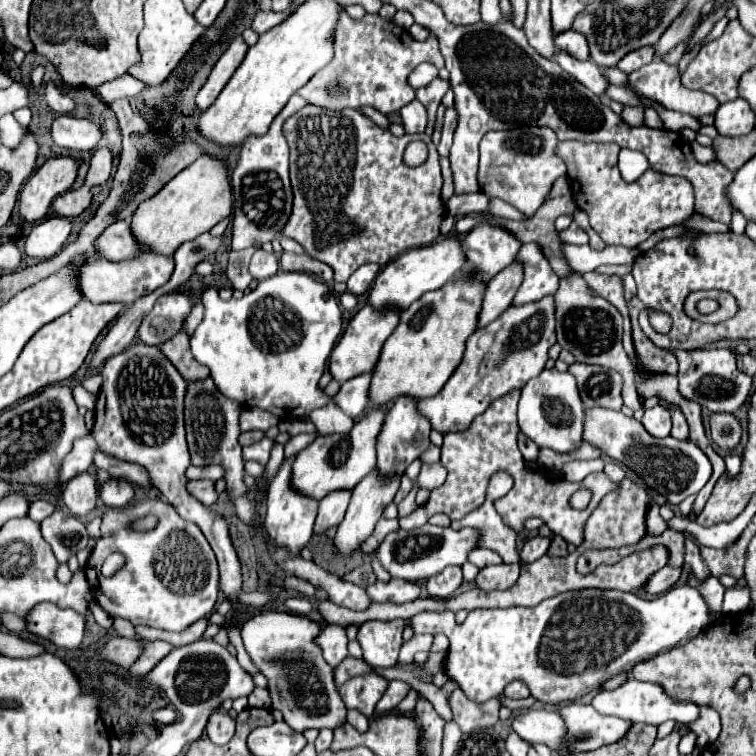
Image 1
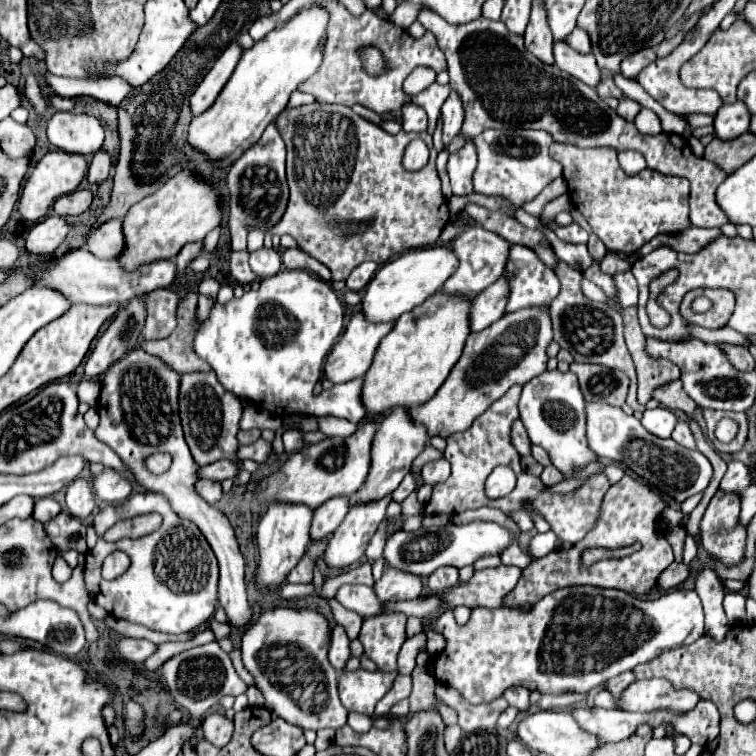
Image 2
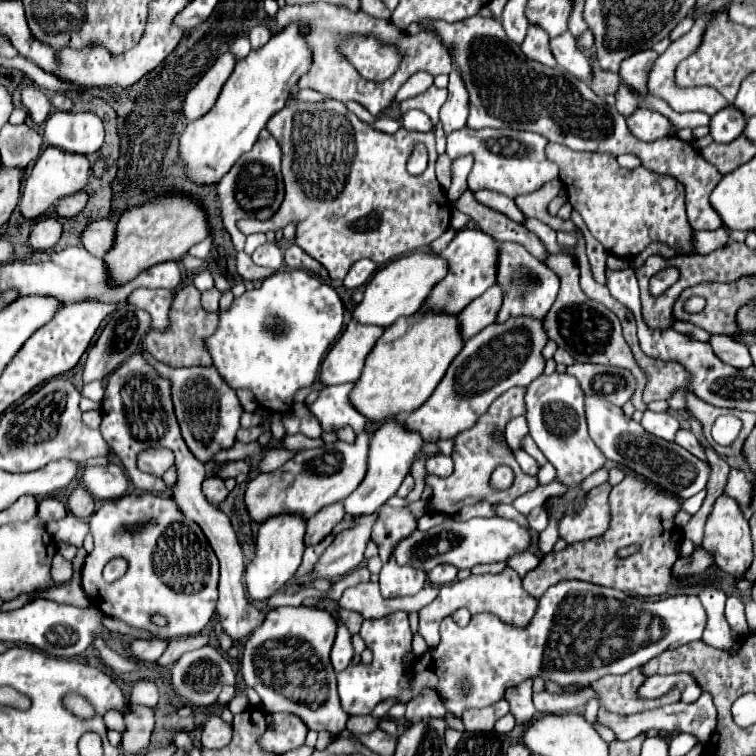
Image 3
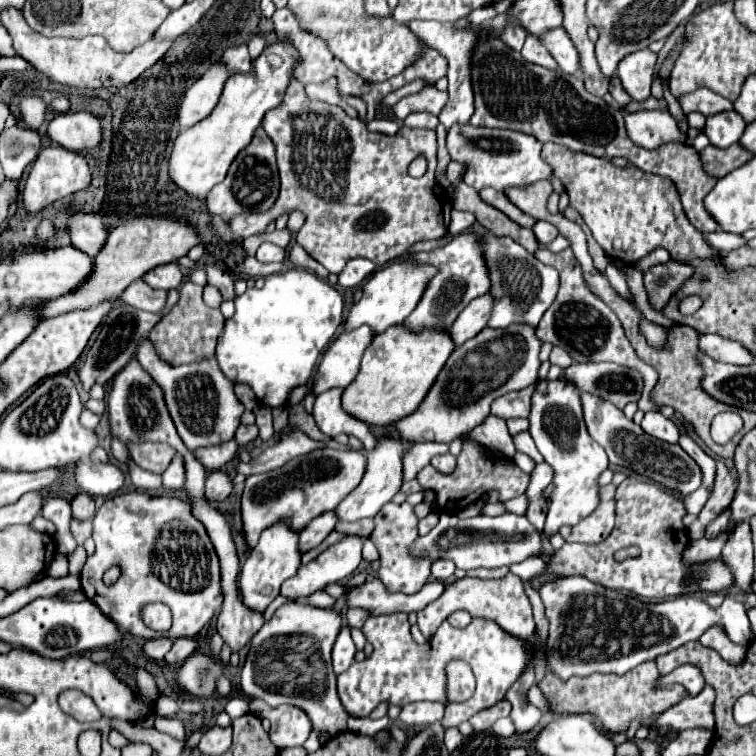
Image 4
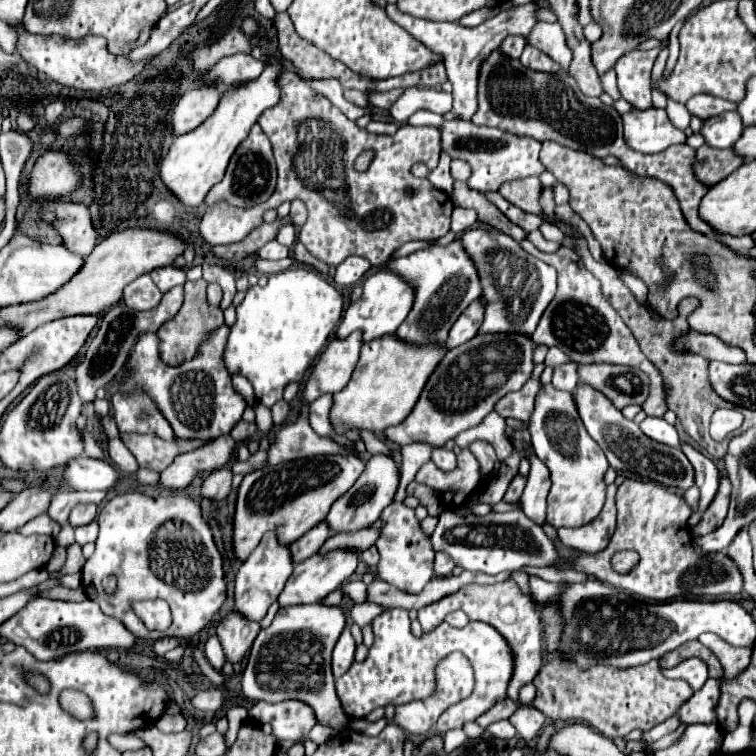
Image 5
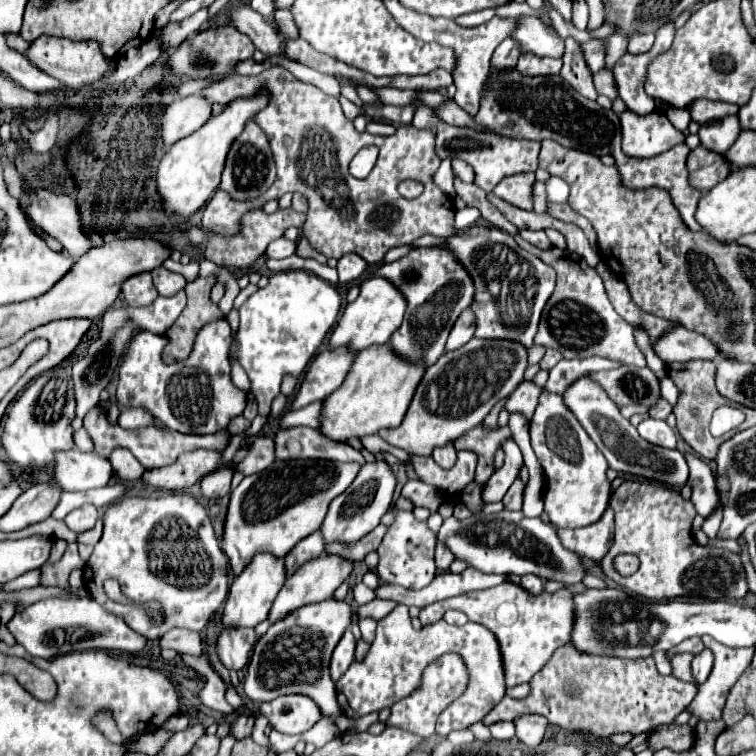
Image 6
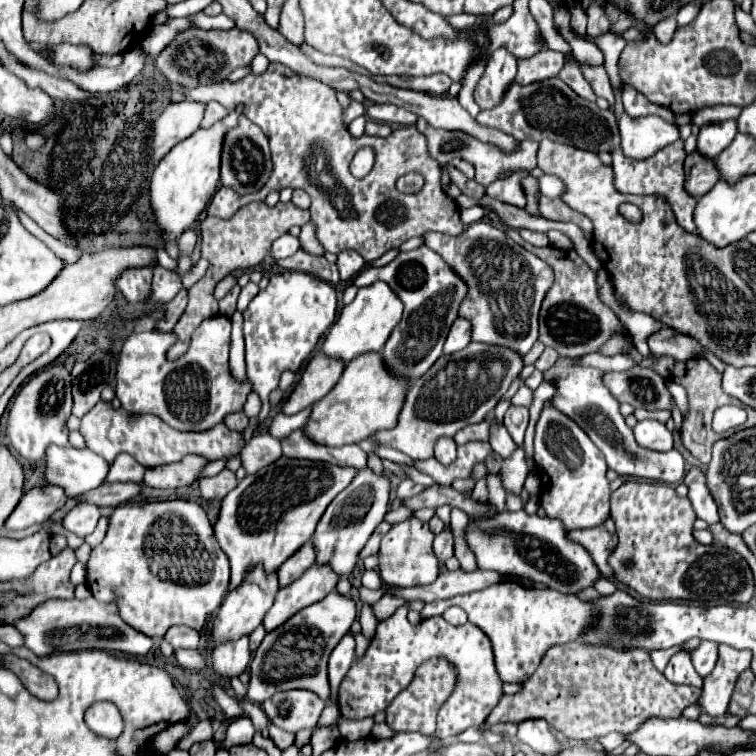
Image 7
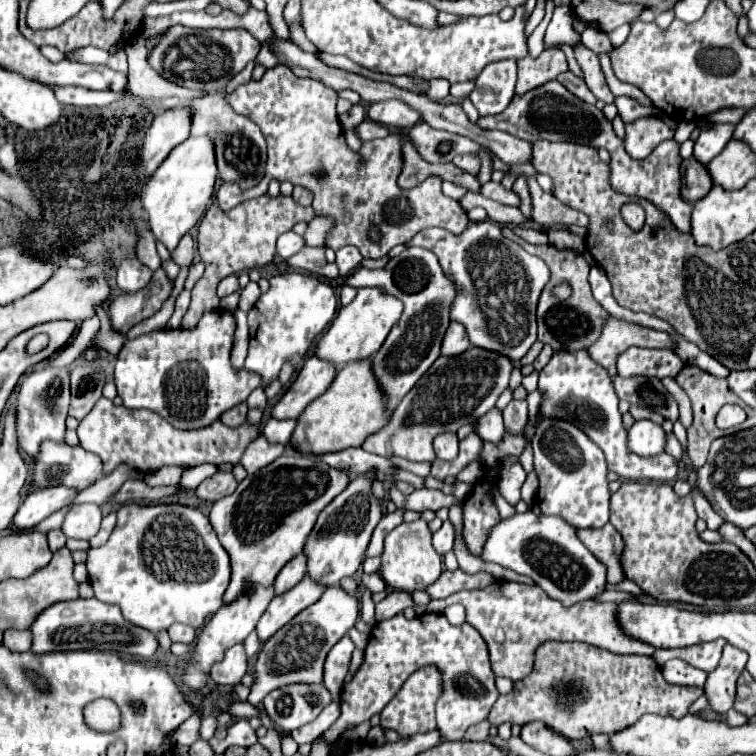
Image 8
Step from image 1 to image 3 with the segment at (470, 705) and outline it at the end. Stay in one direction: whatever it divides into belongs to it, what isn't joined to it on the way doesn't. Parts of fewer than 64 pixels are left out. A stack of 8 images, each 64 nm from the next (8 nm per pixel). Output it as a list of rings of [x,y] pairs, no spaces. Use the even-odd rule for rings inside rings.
[[[502,698],[492,706],[486,708],[470,708],[464,710],[462,714],[462,722],[466,732],[476,734],[476,732],[492,732],[496,720],[502,718],[504,714],[508,714],[508,702]]]

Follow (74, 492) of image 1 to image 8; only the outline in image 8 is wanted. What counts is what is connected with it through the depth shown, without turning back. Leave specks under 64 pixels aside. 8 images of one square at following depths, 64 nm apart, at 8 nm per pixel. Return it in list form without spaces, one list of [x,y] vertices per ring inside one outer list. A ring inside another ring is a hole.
[[[78,504],[66,514],[62,532],[68,538],[90,540],[98,532],[100,520],[102,520],[102,512],[98,504]]]

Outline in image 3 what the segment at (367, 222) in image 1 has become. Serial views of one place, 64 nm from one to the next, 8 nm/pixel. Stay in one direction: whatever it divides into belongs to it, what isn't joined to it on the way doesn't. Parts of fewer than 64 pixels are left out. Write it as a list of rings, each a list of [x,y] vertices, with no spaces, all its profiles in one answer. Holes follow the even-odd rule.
[[[288,98],[288,104],[280,112],[276,112],[276,116],[272,116],[272,120],[268,122],[268,130],[272,130],[272,136],[282,146],[284,154],[282,172],[286,184],[286,198],[284,204],[280,206],[280,212],[276,212],[276,218],[268,222],[242,220],[240,230],[244,234],[276,232],[286,228],[286,224],[294,222],[296,244],[308,256],[318,260],[328,270],[332,280],[344,280],[354,262],[368,258],[382,266],[408,252],[426,250],[430,242],[434,242],[450,226],[452,206],[434,174],[434,164],[438,158],[434,148],[434,132],[410,132],[406,128],[400,128],[396,134],[386,134],[362,122],[340,102],[326,100],[316,104],[304,104],[292,98]],[[416,142],[426,144],[430,154],[428,170],[422,172],[420,176],[412,176],[406,170],[406,160]]]

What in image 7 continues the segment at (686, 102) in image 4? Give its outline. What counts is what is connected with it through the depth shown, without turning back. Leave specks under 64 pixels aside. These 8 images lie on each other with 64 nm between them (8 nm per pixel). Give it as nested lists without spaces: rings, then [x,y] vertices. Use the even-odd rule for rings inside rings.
[[[716,104],[716,106],[704,106],[696,112],[692,112],[692,122],[696,126],[704,126],[704,124],[712,124],[712,122],[724,122],[730,118],[738,118],[740,116],[738,106],[724,106],[724,104]]]

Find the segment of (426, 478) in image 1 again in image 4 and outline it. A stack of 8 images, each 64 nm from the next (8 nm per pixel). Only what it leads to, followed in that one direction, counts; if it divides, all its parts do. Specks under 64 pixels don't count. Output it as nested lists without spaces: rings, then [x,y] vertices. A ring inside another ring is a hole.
[[[442,454],[442,456],[434,456],[434,458],[430,460],[430,464],[432,464],[438,472],[442,472],[442,474],[450,474],[450,472],[454,472],[454,468],[456,468],[456,458],[454,458],[452,454]]]

